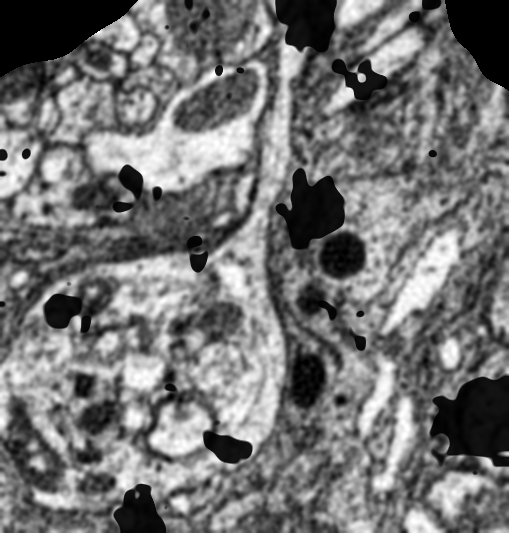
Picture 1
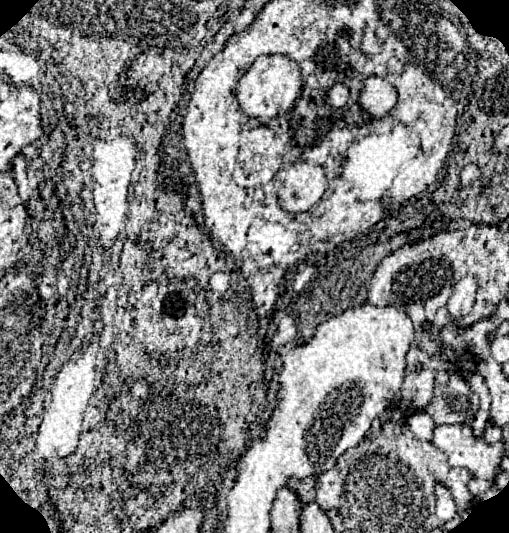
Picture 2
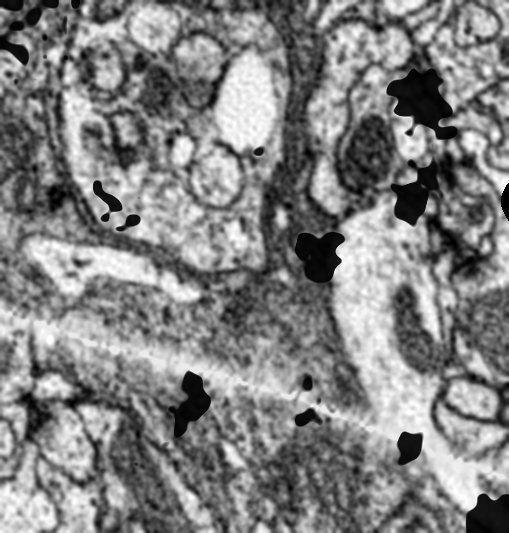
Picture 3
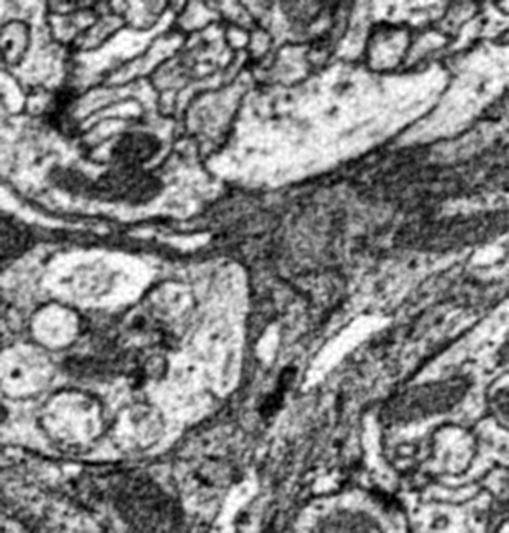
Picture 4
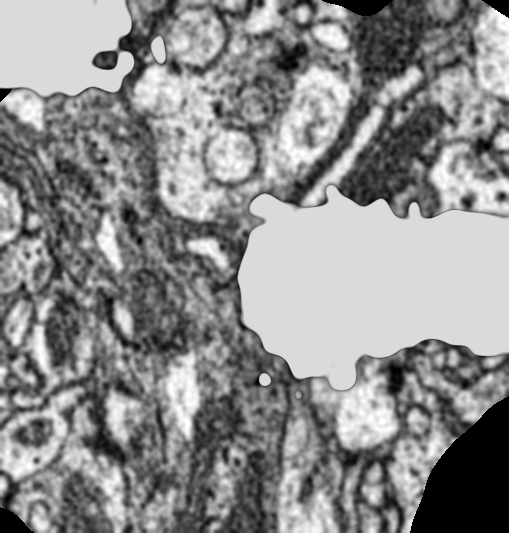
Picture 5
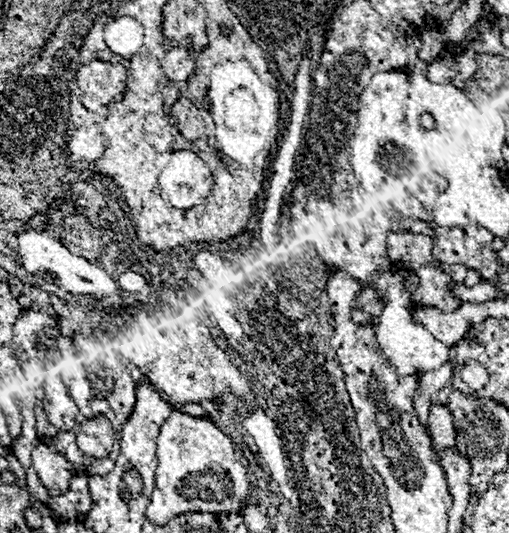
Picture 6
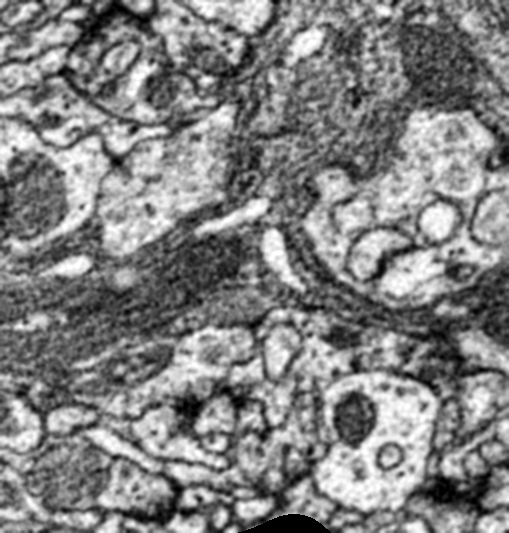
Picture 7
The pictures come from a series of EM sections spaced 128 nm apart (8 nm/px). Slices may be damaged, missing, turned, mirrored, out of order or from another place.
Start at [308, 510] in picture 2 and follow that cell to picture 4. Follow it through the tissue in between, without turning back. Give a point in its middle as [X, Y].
[388, 47]

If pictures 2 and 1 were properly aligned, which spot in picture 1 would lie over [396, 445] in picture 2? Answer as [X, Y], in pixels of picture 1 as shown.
[182, 51]

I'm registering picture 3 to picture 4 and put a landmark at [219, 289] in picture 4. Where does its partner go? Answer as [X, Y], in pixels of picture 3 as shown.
[225, 227]

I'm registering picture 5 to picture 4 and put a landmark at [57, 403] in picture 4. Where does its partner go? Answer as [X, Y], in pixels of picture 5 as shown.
[217, 29]

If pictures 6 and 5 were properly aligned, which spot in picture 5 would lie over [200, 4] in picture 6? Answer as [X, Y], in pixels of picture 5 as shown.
[314, 2]

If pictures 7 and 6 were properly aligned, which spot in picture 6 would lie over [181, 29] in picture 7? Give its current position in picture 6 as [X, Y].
[18, 364]

